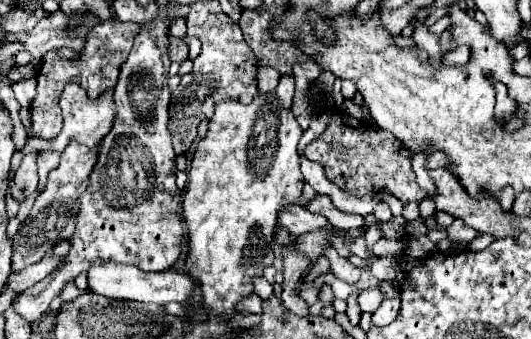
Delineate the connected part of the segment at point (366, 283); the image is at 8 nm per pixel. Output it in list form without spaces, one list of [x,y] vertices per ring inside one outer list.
[[[352,255],[352,257],[350,257],[350,261],[352,261],[356,267],[360,267],[360,269],[362,269],[362,275],[360,275],[358,283],[356,283],[356,289],[358,289],[358,291],[364,291],[364,289],[378,289],[378,287],[380,287],[380,281],[378,281],[376,277],[372,277],[370,267],[366,265],[366,261],[358,259],[356,255]]]

